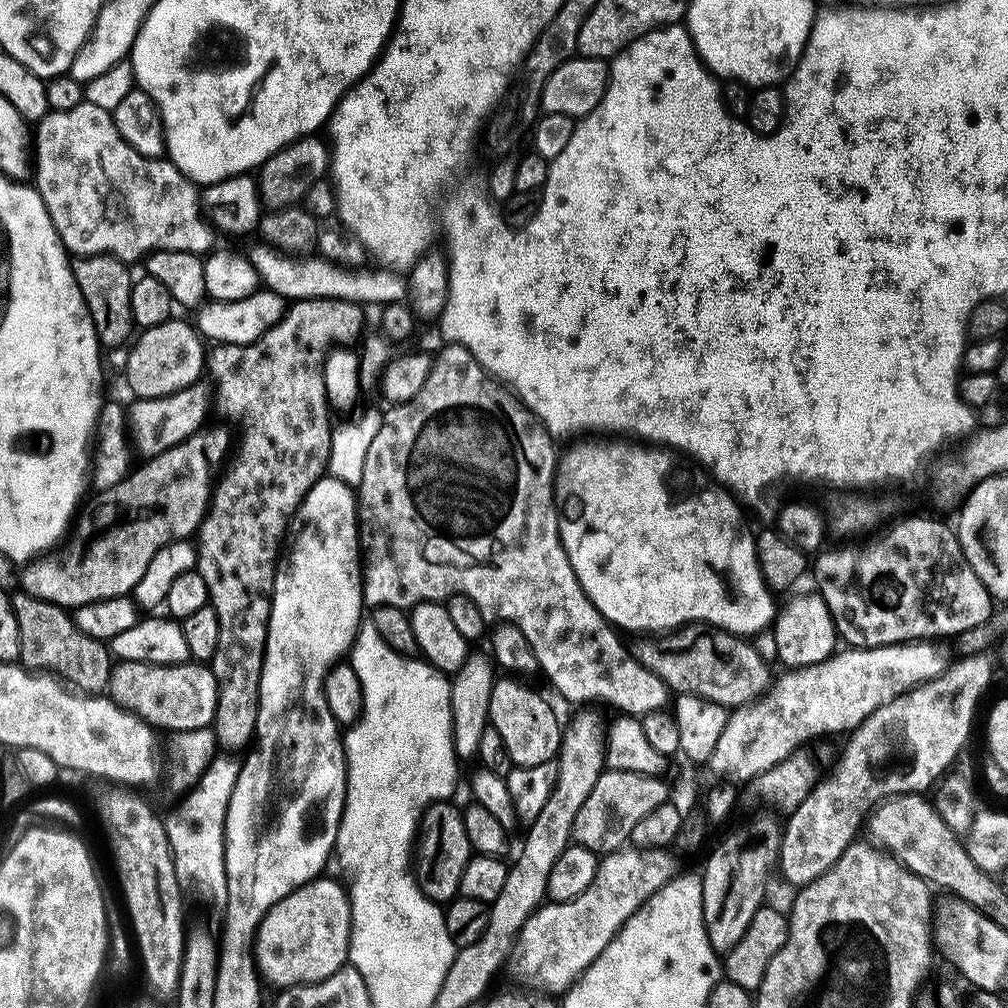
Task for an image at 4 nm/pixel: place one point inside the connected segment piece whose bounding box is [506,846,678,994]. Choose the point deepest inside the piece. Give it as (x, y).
(560, 941)

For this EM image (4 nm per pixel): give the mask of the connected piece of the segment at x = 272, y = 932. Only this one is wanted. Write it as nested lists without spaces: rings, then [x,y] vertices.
[[[317,878],[298,886],[286,898],[282,898],[262,918],[256,931],[254,955],[256,971],[265,985],[273,984],[273,989],[292,988],[295,984],[313,984],[330,978],[339,968],[348,964],[348,939],[352,933],[352,905],[346,888],[336,880]]]

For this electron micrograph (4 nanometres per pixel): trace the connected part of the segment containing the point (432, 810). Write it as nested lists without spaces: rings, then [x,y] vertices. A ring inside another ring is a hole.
[[[452,802],[428,805],[420,817],[414,841],[414,875],[420,889],[437,902],[455,900],[460,891],[462,874],[473,855],[470,838],[466,838],[463,811],[459,807],[456,809]]]

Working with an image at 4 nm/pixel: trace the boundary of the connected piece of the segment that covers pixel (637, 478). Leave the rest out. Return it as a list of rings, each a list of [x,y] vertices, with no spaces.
[[[608,440],[605,444],[594,445],[593,448],[587,448],[584,444],[576,444],[565,456],[563,453],[559,457],[556,465],[556,502],[561,519],[560,541],[570,558],[570,566],[574,566],[574,574],[582,590],[609,624],[620,630],[626,628],[630,632],[636,632],[632,634],[675,630],[693,622],[715,624],[717,628],[724,628],[728,632],[734,632],[737,636],[745,638],[763,631],[775,621],[778,604],[777,601],[772,601],[773,593],[765,584],[760,573],[760,567],[756,561],[756,542],[753,533],[750,534],[744,529],[744,520],[740,517],[741,505],[737,497],[723,486],[700,488],[697,492],[690,493],[689,496],[680,496],[684,492],[684,484],[702,483],[705,473],[700,470],[691,472],[690,469],[683,468],[676,461],[677,453],[667,447],[649,446],[644,442],[638,443],[642,444],[627,444],[624,440]]]

